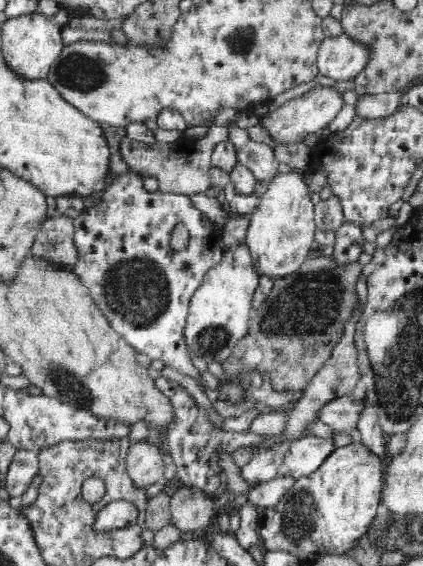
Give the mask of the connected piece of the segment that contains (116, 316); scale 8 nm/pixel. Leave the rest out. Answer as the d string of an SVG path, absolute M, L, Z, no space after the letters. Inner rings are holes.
M124 172L114 177L114 183L108 189L107 197L102 204L92 209L86 207L74 219L76 246L78 246L78 263L74 273L90 290L92 299L98 309L108 318L110 325L127 343L127 347L135 353L146 353L151 359L162 361L165 366L172 367L186 377L190 377L202 391L208 391L202 371L198 370L192 356L188 353L183 336L183 329L192 294L201 284L206 272L215 268L222 258L230 255L223 242L223 231L194 208L188 198L163 191L146 190L144 180L132 172ZM176 223L184 223L189 231L189 240L185 248L176 249L172 245L172 235ZM184 263L190 263L186 268Z

